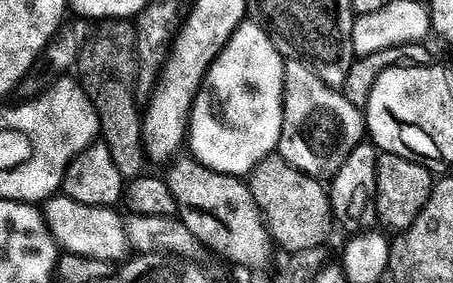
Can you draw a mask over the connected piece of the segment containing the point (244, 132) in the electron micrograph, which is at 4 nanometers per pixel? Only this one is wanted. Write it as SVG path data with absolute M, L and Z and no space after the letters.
M246 21L233 34L223 53L205 74L204 82L196 93L188 117L187 147L192 158L205 167L224 175L248 177L267 156L274 154L281 145L283 113L285 112L286 56L278 51L269 32L257 21Z

